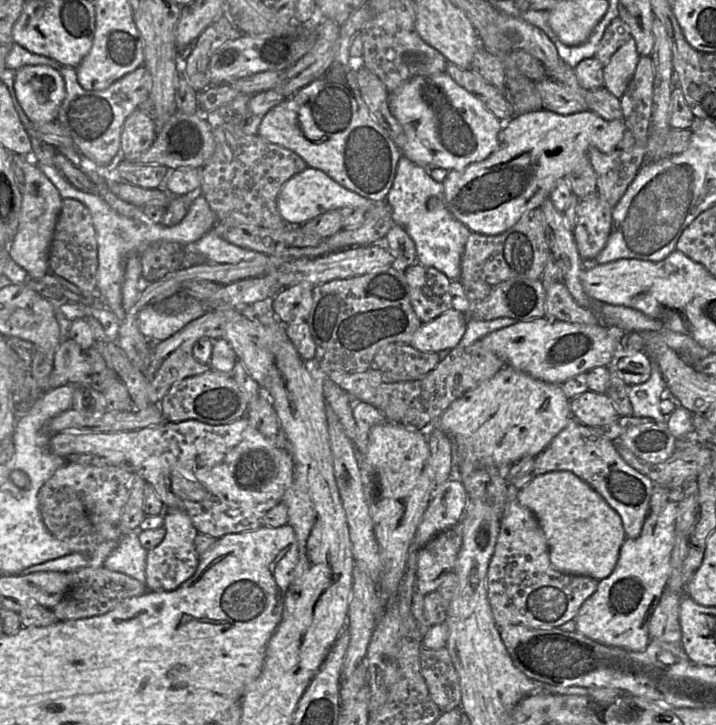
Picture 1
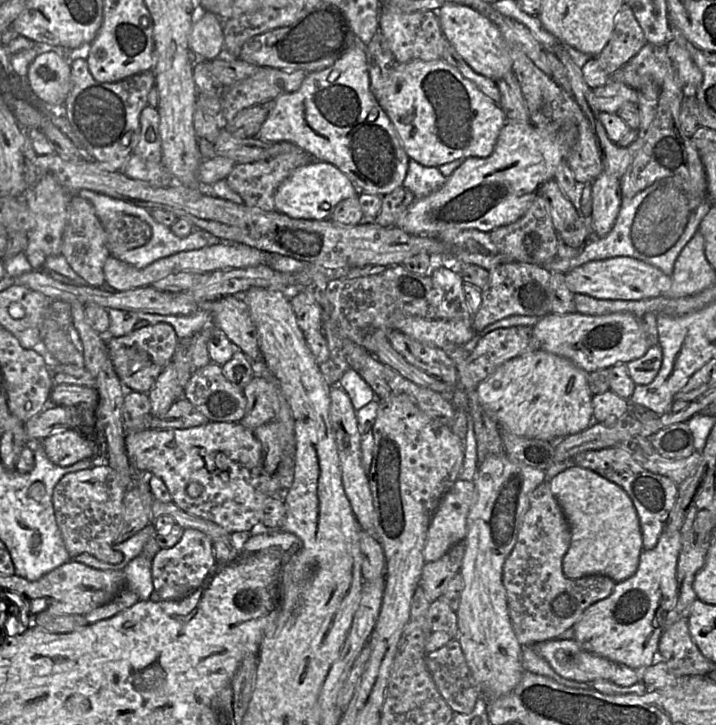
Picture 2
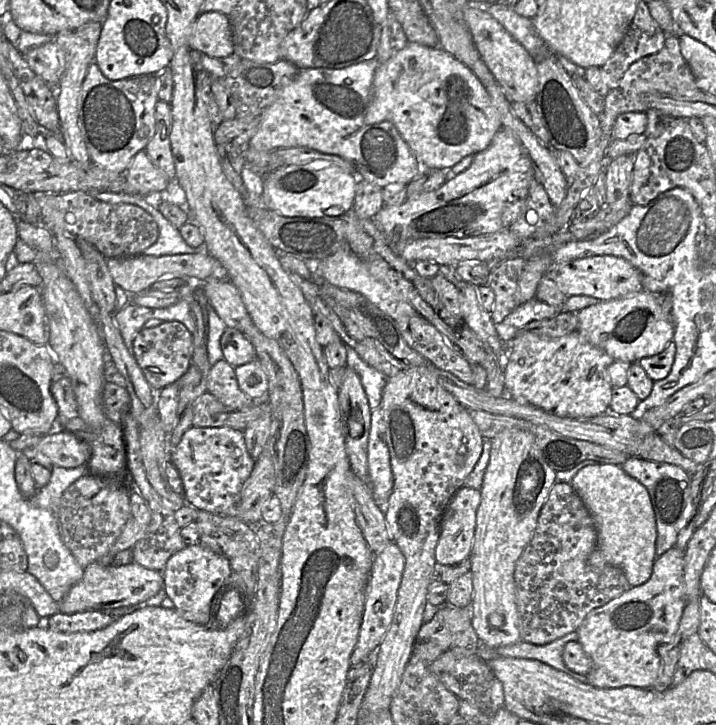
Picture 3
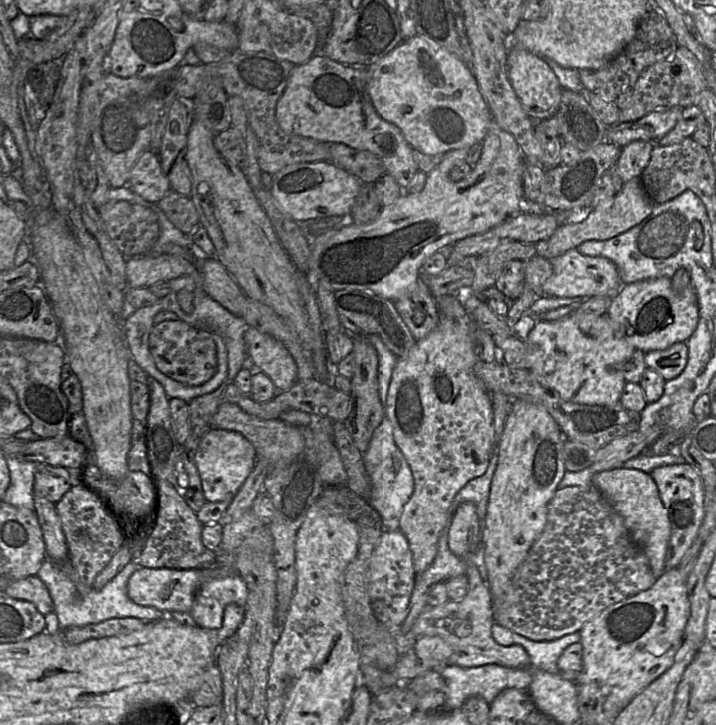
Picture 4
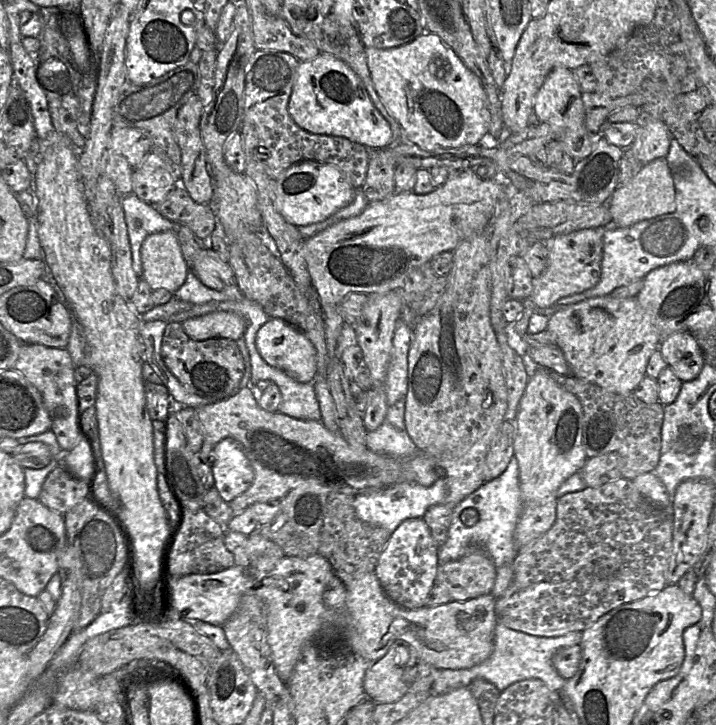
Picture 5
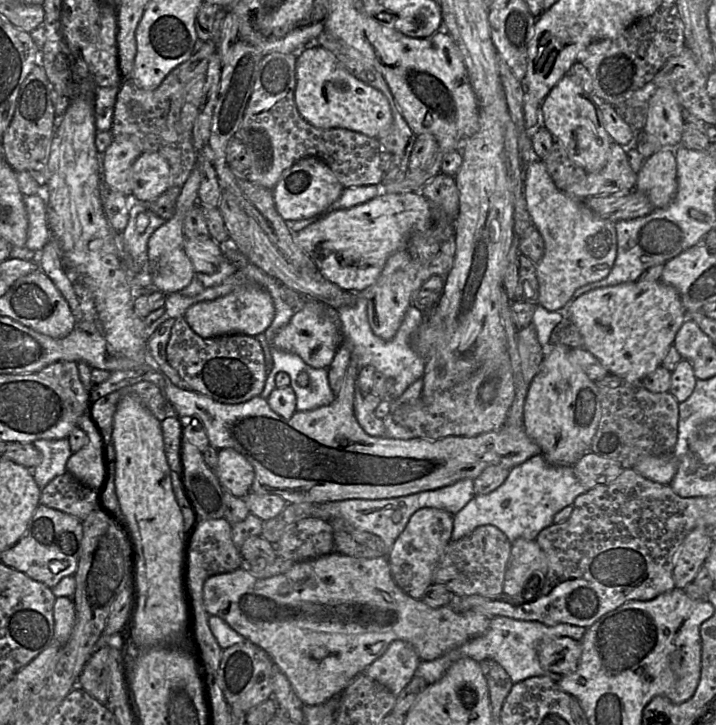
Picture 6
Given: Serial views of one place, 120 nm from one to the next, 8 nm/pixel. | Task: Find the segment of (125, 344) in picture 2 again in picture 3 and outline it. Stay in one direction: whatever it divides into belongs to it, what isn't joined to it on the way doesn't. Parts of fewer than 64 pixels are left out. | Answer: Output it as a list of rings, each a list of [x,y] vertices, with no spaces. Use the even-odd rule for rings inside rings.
[[[163,321],[157,326],[142,329],[136,335],[131,349],[145,379],[155,390],[176,382],[188,371],[192,352],[193,334],[178,321]]]

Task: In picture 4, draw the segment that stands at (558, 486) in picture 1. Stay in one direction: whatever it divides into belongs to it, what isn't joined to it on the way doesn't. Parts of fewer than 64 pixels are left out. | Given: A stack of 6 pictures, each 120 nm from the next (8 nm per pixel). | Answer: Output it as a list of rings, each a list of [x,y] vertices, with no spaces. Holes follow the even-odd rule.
[[[614,468],[594,474],[592,485],[622,517],[631,539],[645,554],[653,575],[658,578],[665,571],[664,558],[671,526],[668,512],[650,473],[633,468]]]

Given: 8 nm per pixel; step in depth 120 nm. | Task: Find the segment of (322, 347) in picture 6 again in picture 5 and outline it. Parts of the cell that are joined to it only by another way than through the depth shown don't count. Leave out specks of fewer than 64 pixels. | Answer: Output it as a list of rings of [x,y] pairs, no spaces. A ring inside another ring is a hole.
[[[269,319],[258,331],[257,349],[270,366],[282,370],[299,383],[313,382],[318,377],[317,354],[310,340],[282,319]]]

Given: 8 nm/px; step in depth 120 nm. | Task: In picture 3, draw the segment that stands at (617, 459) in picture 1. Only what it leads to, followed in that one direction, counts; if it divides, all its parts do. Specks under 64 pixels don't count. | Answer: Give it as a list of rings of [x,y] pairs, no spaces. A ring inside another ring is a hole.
[[[635,457],[626,460],[621,468],[648,491],[656,520],[656,558],[658,558],[676,545],[679,533],[691,521],[691,476],[678,466]]]

